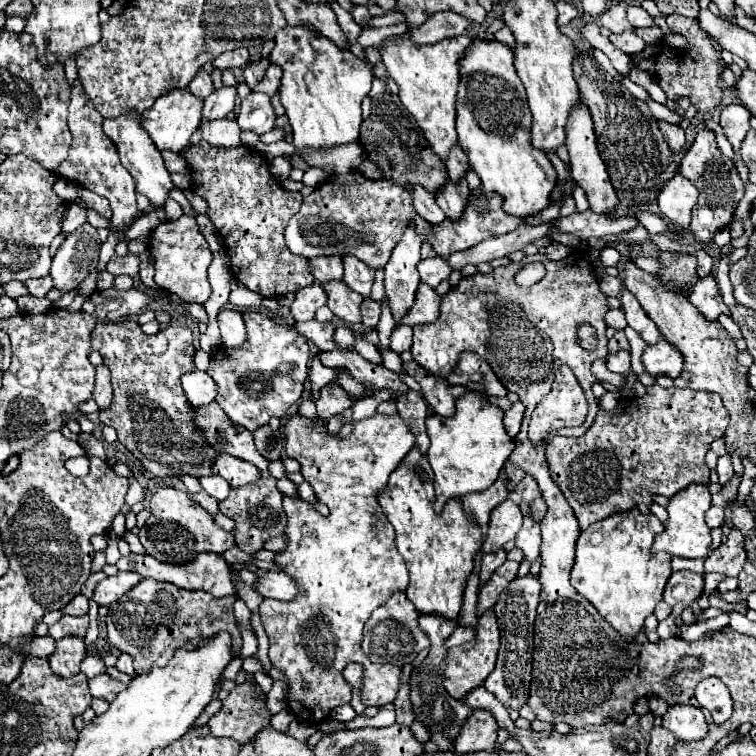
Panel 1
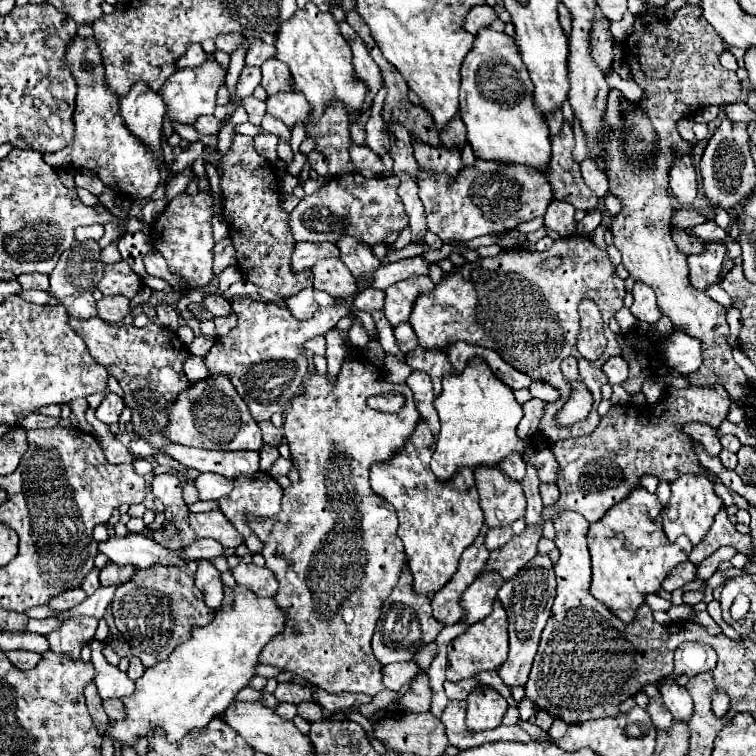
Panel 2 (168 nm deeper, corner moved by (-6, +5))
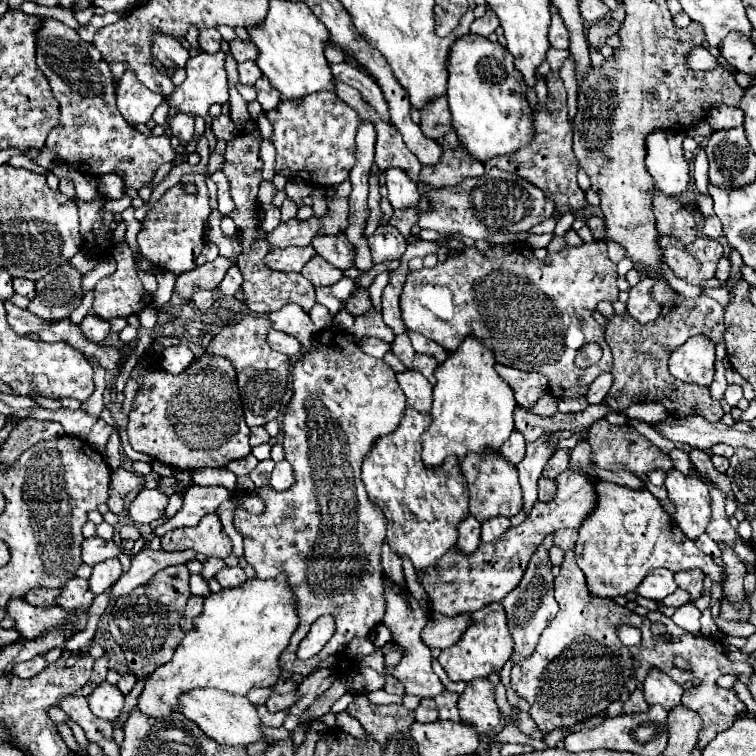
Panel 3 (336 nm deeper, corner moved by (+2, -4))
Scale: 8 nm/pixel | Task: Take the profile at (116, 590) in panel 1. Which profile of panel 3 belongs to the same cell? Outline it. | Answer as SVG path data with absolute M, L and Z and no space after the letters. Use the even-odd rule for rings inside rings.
M114 558L96 564L94 572L92 572L90 580L88 580L90 590L94 594L102 594L106 588L110 588L120 578L120 574L122 574L122 564L118 560L114 560Z

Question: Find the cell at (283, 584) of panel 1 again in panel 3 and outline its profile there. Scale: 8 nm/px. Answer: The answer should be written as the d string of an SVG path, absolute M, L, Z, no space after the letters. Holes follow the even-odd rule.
M236 566L236 568L224 568L222 572L218 572L216 580L220 582L222 588L238 588L246 582L246 576L244 576L244 570Z

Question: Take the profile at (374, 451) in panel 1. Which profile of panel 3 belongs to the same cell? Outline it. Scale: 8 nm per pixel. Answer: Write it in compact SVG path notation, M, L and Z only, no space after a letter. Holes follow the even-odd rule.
M330 326L326 330L322 330L318 336L316 336L316 344L314 344L314 350L312 354L304 354L296 360L294 364L294 370L292 370L292 376L294 376L294 396L292 400L288 402L286 406L286 412L284 412L284 418L282 418L282 446L284 446L284 456L286 460L292 464L294 468L294 486L288 488L286 492L274 492L274 488L270 486L264 486L264 488L258 488L256 494L266 502L266 510L256 516L256 514L250 514L246 510L236 510L236 516L234 516L234 524L236 524L236 530L244 536L244 560L256 570L256 576L258 578L272 578L272 572L276 574L286 574L286 580L288 580L288 586L292 588L292 594L294 594L294 600L296 600L296 610L298 610L298 616L300 616L300 624L296 628L296 632L292 634L290 638L290 644L288 648L280 654L280 668L286 670L286 672L292 672L292 674L302 674L302 676L310 676L318 670L318 664L322 660L328 660L330 656L332 658L338 658L338 666L336 666L336 672L340 674L348 674L350 672L350 658L346 656L346 648L350 644L350 640L354 638L368 638L372 636L372 630L382 622L382 616L384 616L384 572L380 568L380 552L382 552L382 546L384 546L384 538L386 538L386 520L384 520L384 514L380 512L380 508L376 508L376 504L372 504L366 496L366 490L364 490L364 484L360 480L360 466L362 466L362 460L368 456L368 452L372 450L372 444L380 438L380 436L388 436L392 434L398 426L400 426L400 420L404 418L404 410L406 410L406 398L404 398L404 392L400 390L398 382L396 382L396 374L392 372L392 368L384 362L384 360L378 360L378 358L372 358L368 354L364 354L360 350L360 346L354 342L354 340L348 340L348 336L344 334L344 330L340 330L338 326ZM324 614L330 614L334 616L336 620L336 632L334 636L330 638L330 642L322 648L322 652L318 652L316 656L308 658L308 660L300 660L296 656L296 650L298 650L298 644L300 640L308 634L308 626L312 626L314 620L318 620L320 616Z

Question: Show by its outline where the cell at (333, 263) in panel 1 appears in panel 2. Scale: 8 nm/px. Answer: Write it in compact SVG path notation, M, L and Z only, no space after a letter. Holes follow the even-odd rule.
M296 243L294 245L294 253L292 253L292 267L296 271L304 271L310 269L312 263L316 263L318 259L326 259L326 257L338 257L340 251L336 251L334 243Z

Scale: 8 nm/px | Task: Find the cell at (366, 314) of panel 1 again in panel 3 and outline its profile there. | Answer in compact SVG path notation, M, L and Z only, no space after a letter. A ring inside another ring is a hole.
M360 288L346 304L346 310L352 314L352 316L362 316L364 312L368 312L372 308L372 302L370 302L370 296L368 296L368 290L366 288Z

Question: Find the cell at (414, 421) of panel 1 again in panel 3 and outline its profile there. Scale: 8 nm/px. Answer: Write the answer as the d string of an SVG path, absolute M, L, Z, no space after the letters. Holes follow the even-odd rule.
M406 370L402 374L396 374L398 384L406 396L408 408L416 408L418 412L430 414L432 410L432 384L420 376L416 370Z

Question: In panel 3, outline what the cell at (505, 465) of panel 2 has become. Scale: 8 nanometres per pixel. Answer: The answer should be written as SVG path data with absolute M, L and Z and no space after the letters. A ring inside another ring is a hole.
M512 432L512 436L502 444L500 448L500 456L504 456L512 466L518 466L520 460L524 458L524 450L526 450L526 444L524 444L524 438L520 432Z

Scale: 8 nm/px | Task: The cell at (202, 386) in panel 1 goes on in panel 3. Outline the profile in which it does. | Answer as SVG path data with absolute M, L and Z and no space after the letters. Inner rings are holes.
M172 346L172 348L164 348L160 364L166 372L172 372L176 376L176 374L184 372L188 368L188 364L192 364L192 358L194 358L194 354L190 352L188 346Z

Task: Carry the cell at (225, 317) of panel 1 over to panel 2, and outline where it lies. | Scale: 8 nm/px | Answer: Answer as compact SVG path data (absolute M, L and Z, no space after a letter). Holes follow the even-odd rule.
M206 295L204 297L204 307L216 317L216 315L228 315L232 313L232 307L230 307L230 301L224 299L222 295Z

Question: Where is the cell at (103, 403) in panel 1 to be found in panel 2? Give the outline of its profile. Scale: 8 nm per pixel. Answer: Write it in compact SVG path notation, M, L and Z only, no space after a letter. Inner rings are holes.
M108 393L106 399L98 405L96 409L96 417L106 423L106 425L112 425L112 423L118 423L118 417L124 409L124 401L116 395L116 393Z

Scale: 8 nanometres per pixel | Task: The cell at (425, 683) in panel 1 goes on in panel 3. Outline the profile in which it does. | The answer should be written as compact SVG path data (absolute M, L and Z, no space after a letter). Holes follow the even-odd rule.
M468 516L460 526L458 526L458 542L456 548L460 554L472 554L480 546L480 522L474 516Z

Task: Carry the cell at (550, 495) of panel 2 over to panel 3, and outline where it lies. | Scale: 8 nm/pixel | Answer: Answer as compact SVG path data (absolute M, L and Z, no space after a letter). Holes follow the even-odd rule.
M540 478L538 480L538 500L540 502L548 502L548 500L552 500L552 496L556 494L556 484L554 484L554 480L550 480L550 478Z

